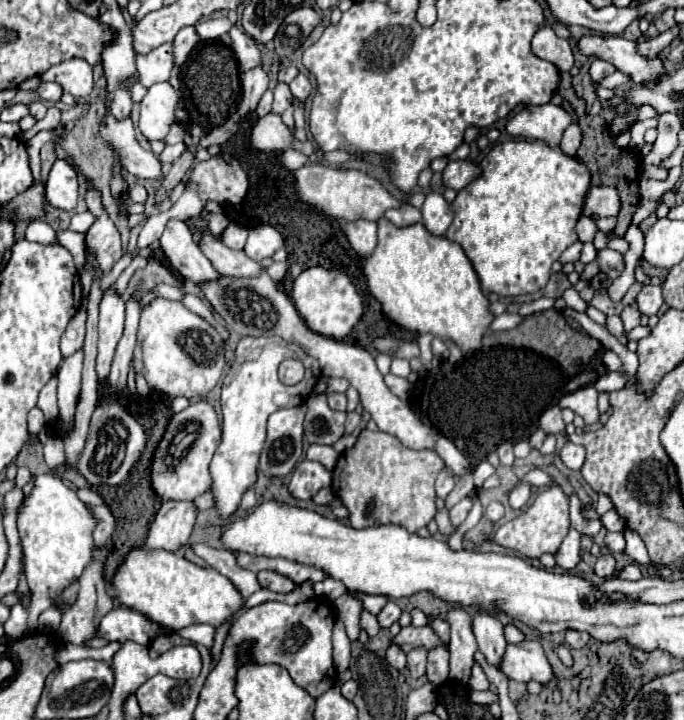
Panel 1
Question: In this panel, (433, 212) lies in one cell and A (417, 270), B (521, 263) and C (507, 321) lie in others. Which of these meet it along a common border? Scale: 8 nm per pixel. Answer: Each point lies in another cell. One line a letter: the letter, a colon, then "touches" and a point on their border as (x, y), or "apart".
A: touches (429, 231)
B: touches (452, 219)
C: apart

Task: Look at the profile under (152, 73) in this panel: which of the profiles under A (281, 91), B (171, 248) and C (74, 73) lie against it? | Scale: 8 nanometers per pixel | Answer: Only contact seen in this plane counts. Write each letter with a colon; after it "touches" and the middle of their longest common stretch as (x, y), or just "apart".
A: apart
B: apart
C: apart

